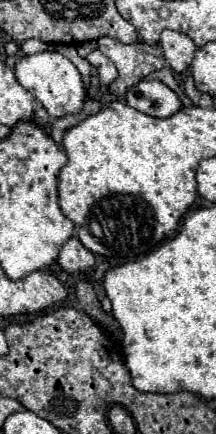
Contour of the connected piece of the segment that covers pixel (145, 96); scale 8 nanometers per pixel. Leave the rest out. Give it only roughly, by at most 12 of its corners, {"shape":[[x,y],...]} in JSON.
{"shape":[[140,81],[126,103],[152,117],[170,117],[182,107],[160,81]]}

